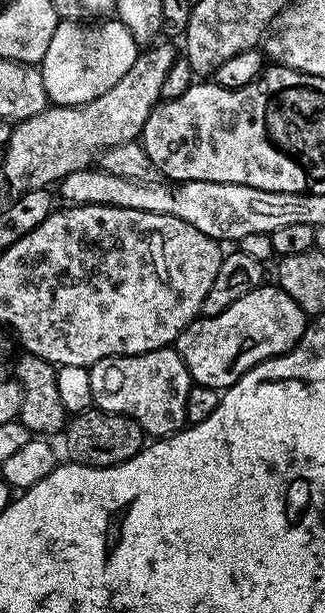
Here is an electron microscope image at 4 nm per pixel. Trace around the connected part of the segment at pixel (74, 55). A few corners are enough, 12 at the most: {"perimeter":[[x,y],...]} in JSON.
{"perimeter":[[117,19],[59,20],[40,63],[54,105],[116,87],[140,46]]}

